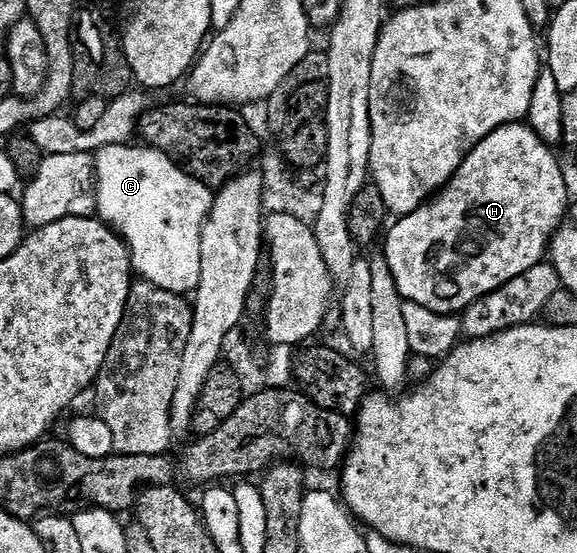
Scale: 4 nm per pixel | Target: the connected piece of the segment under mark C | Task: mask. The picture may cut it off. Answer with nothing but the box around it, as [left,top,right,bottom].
[94,144,213,295]

